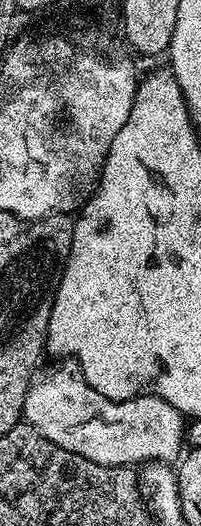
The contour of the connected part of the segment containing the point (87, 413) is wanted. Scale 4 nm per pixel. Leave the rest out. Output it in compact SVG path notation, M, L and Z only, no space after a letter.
M59 367L28 386L23 419L36 427L53 445L69 449L89 461L110 467L152 463L170 464L185 447L185 417L169 401L156 395L113 400L97 393L78 370Z

